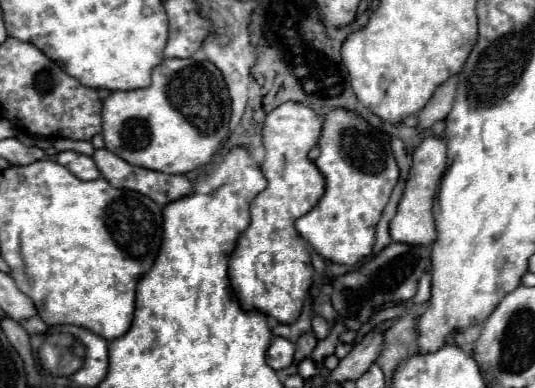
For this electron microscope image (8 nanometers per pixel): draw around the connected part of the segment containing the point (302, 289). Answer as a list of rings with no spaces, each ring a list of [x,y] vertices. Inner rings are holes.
[[[285,102],[271,110],[263,124],[263,146],[265,160],[261,164],[261,172],[267,178],[267,188],[251,202],[251,224],[241,234],[237,248],[229,260],[229,280],[235,290],[235,296],[243,310],[261,312],[265,316],[273,316],[281,324],[291,324],[299,318],[303,302],[313,282],[313,266],[309,256],[309,244],[295,232],[295,220],[309,212],[315,206],[315,200],[323,196],[323,176],[315,168],[315,164],[307,158],[307,152],[319,140],[319,114],[299,102]]]

